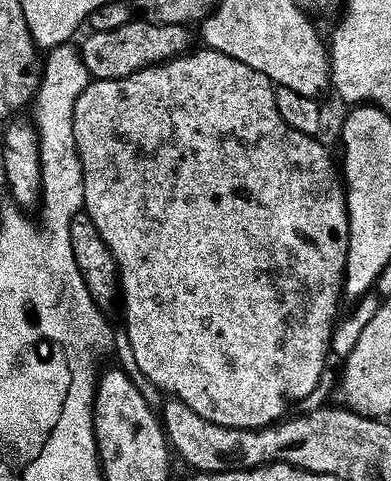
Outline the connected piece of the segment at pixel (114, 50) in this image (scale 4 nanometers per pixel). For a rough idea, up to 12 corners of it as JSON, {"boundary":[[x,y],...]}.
{"boundary":[[140,19],[81,44],[97,81],[192,52],[188,28]]}

